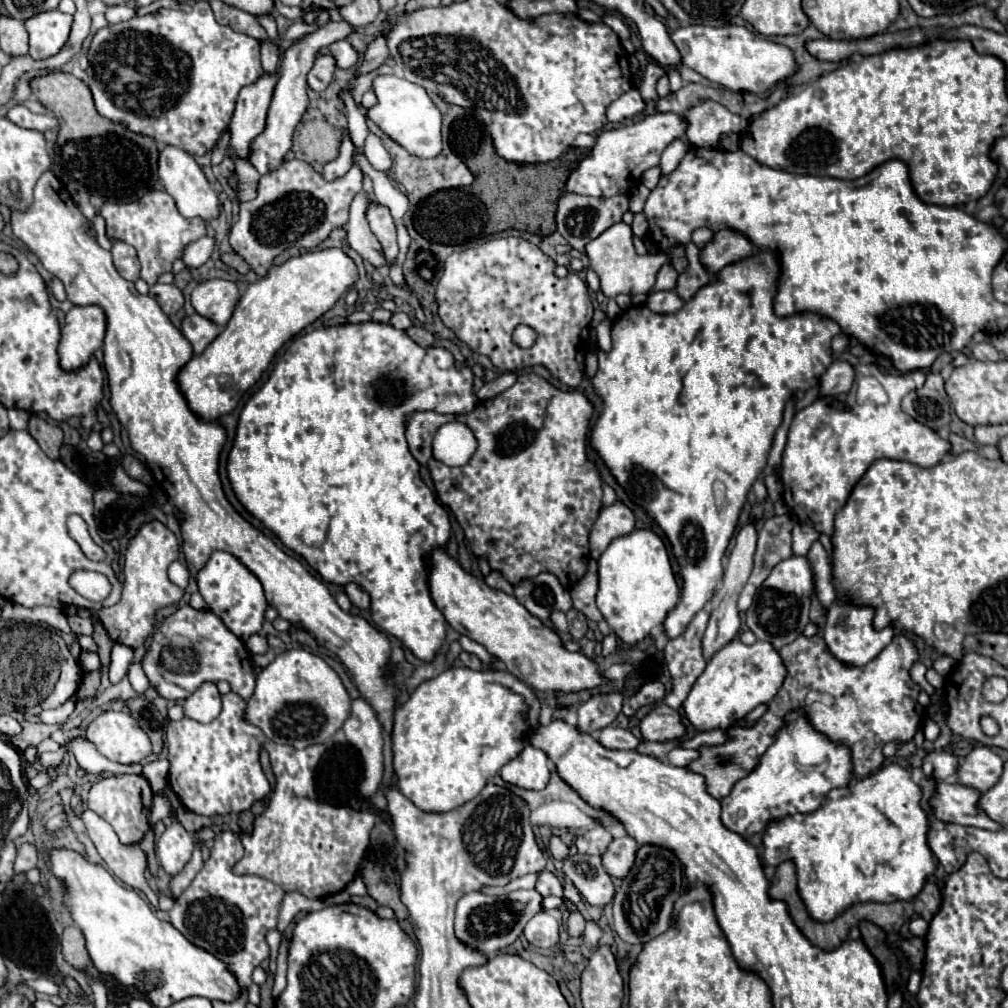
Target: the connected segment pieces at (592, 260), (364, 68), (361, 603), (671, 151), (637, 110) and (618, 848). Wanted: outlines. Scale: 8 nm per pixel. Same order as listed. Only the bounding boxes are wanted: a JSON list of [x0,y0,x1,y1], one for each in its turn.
[[585,222,671,298],[359,36,389,72],[345,584,371,610],[659,140,687,176],[607,88,645,122],[603,836,639,878]]

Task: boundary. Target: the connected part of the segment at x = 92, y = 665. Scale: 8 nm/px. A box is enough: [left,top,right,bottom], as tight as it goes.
[79,650,101,672]

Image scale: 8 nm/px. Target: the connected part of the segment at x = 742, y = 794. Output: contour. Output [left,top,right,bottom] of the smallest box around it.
[721,710,853,838]

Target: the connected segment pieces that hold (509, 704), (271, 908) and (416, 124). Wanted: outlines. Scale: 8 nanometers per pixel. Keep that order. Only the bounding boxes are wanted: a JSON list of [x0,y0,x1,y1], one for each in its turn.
[[393,668,541,812],[167,832,285,990],[367,76,441,158]]

